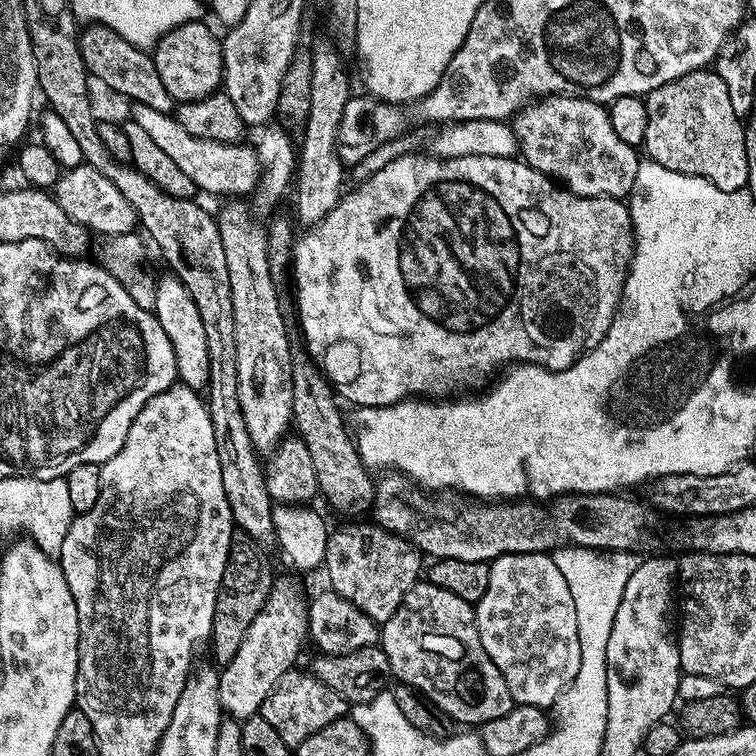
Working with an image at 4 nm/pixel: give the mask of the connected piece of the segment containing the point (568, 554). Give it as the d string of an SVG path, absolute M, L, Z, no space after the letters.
M568 545L557 548L554 559L566 586L570 586L570 598L574 598L574 610L578 614L578 646L586 656L602 656L606 642L610 642L610 626L614 626L614 614L618 614L618 602L641 559L633 552L582 548Z

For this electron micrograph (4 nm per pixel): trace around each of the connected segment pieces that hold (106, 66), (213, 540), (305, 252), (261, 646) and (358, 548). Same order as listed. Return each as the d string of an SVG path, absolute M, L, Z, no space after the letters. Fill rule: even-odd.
M88 24L79 33L80 54L84 66L93 77L96 76L112 92L125 96L128 102L145 104L159 112L171 113L174 108L172 96L162 86L162 78L158 78L158 70L154 66L151 55L145 49L126 42L114 30L101 24Z
M177 382L171 384L162 394L150 398L146 406L142 406L138 418L134 418L126 434L126 442L122 442L122 450L118 450L114 458L100 465L100 473L102 490L98 494L98 502L94 502L94 510L79 513L68 528L66 538L58 544L60 547L58 563L76 600L80 623L76 704L78 710L86 714L86 718L96 720L94 725L96 740L104 740L104 736L112 736L112 740L132 740L132 736L140 736L140 744L144 744L144 732L128 732L128 720L120 720L120 724L116 724L116 720L112 720L112 724L100 724L100 700L96 700L96 712L92 712L92 700L84 700L84 696L92 696L92 692L100 692L100 680L104 680L104 688L108 688L108 692L172 692L172 696L182 698L184 687L188 685L188 678L197 663L195 662L196 644L202 643L203 640L205 643L212 635L212 623L216 614L215 602L222 576L230 563L228 555L232 552L234 521L230 502L226 502L226 490L222 490L222 466L218 466L214 426L208 413L208 405L202 399L201 393L191 388L189 384ZM96 644L100 644L100 652L104 652L104 660L100 660L100 652L96 652ZM92 668L108 668L112 676L108 676L108 672L92 672Z
M431 154L416 155L397 156L384 167L384 171L373 172L364 178L353 192L345 191L334 210L311 225L305 231L308 233L301 240L299 237L292 246L291 264L300 264L300 284L304 284L304 288L294 290L294 308L304 308L304 316L308 316L308 336L312 336L312 348L348 348L348 352L320 352L320 356L324 356L324 364L332 368L329 381L336 376L332 384L337 397L341 401L349 400L356 408L381 408L421 394L443 393L440 391L451 380L456 380L475 368L488 368L491 364L537 364L540 368L549 368L551 372L561 372L579 360L589 348L596 348L600 339L610 330L617 314L624 294L624 279L627 278L628 266L632 263L634 237L629 205L614 196L576 196L567 188L557 186L544 173L525 164L520 158L463 156L445 160ZM424 192L428 192L428 196L436 192L442 194L442 198L454 196L454 202L450 206L454 214L446 214L446 224L454 224L454 228L434 230L446 248L446 254L440 252L440 256L450 262L444 264L444 272L420 272L420 252L402 246L402 230L414 226L416 214L420 210L420 196Z
M273 587L268 594L263 608L244 632L242 646L238 646L238 654L229 664L219 669L221 709L237 722L249 720L257 715L266 702L266 698L274 690L278 678L282 674L293 671L296 659L300 656L300 647L306 643L308 630L309 601L296 588Z
M348 522L345 528L340 528L331 533L328 537L326 554L322 565L323 571L328 571L327 582L332 591L336 592L352 603L363 615L370 617L376 624L382 626L398 610L402 598L421 579L422 553L411 540L397 536L395 532L388 532L386 529L377 526L375 523L356 524L360 522Z

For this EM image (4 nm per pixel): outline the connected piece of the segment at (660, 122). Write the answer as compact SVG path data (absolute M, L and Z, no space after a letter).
M715 70L692 72L676 81L666 82L648 93L646 103L648 117L642 148L643 151L648 151L647 159L687 176L706 178L714 186L718 186L718 190L742 192L747 189L748 159L744 137L745 121L738 114L734 114L726 83Z

